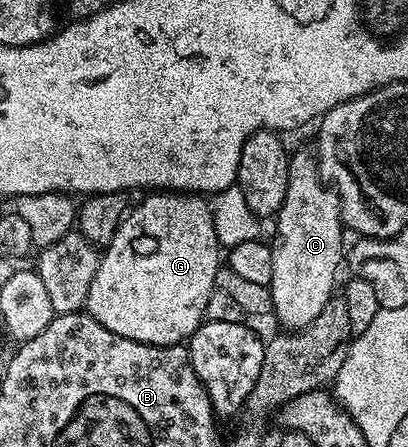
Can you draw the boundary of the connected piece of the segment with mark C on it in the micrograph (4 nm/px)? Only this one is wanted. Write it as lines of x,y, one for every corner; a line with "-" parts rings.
302,149
299,153
296,151
290,153
290,178
288,179
288,191
284,195
284,203
280,207
280,211
276,215
278,226
274,229
274,241
272,240
272,283
270,286
270,294
272,295
272,303
274,304
273,316
278,316
278,321
283,330
293,331
302,329
308,323
312,323
312,319
316,319
316,315
320,315
320,311
326,309
327,303
331,297
335,296
334,280
338,277
338,268
344,265
344,245
342,249
342,233
344,234
344,226
342,224
342,209
338,206
338,195
333,189
329,188
325,181
322,180
318,173
318,158
313,152
310,153
306,149

